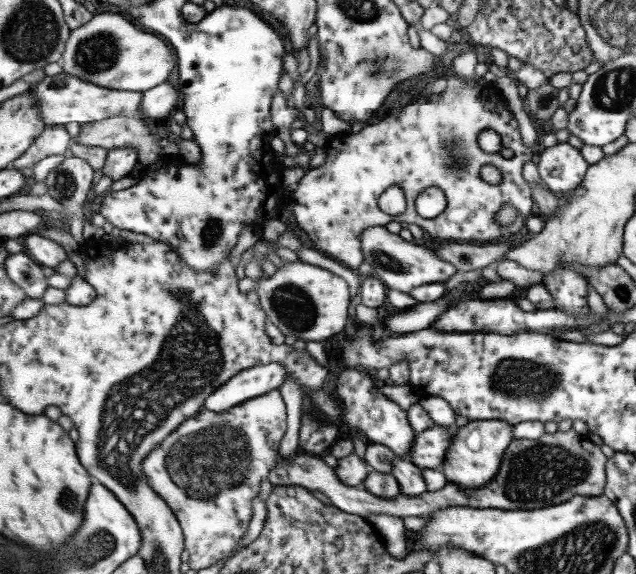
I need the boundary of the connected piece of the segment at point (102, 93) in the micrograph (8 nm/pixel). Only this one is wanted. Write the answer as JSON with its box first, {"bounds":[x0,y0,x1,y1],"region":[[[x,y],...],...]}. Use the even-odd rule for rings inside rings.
{"bounds":[32,72,144,126],"region":[[[62,72],[56,76],[46,76],[40,84],[32,90],[42,106],[42,118],[48,126],[66,126],[70,122],[78,122],[80,126],[88,126],[94,122],[104,122],[114,116],[126,116],[144,120],[144,94],[142,92],[128,92],[128,90],[110,90],[104,86],[98,86],[94,82],[88,82],[80,76]]]}

